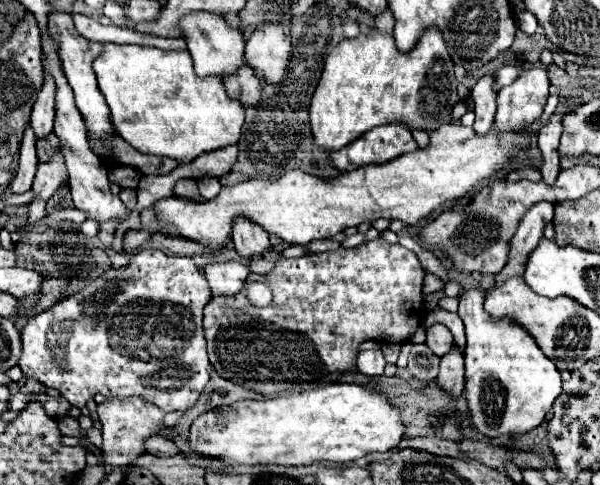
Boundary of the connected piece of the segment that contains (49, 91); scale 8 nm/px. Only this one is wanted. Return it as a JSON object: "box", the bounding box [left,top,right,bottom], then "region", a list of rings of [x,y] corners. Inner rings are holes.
{"box":[31,72,55,140],"region":[[[45,72],[45,84],[31,112],[31,128],[35,130],[35,140],[43,140],[53,132],[55,118],[55,84]]]}

